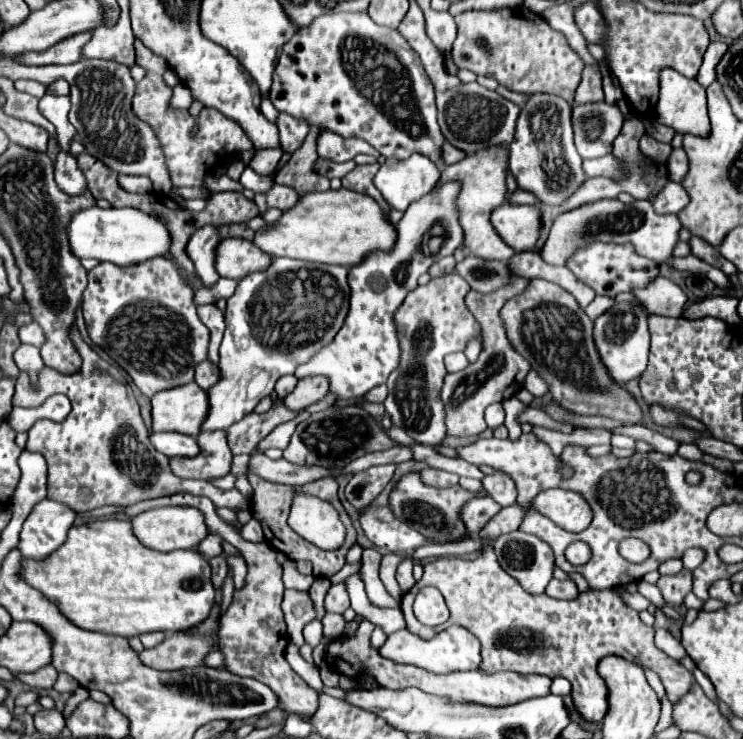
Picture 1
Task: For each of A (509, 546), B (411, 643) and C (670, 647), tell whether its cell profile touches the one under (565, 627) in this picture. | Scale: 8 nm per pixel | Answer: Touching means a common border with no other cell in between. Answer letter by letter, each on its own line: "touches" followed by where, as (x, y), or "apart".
A: touches (526, 590)
B: touches (480, 651)
C: touches (659, 647)

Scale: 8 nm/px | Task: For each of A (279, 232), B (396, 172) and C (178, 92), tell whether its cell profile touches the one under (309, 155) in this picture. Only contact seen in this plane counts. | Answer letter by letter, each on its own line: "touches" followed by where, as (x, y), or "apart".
A: touches (314, 191)
B: apart
C: apart

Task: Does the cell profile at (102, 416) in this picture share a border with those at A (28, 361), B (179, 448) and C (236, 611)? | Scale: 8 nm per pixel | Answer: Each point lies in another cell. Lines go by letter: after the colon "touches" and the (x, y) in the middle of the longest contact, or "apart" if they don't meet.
A: touches (27, 373)
B: touches (155, 447)
C: touches (174, 494)

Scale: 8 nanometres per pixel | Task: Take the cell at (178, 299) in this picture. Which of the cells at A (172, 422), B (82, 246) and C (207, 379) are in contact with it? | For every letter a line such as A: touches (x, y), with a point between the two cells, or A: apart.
A: touches (171, 388)
B: touches (133, 263)
C: touches (195, 368)

